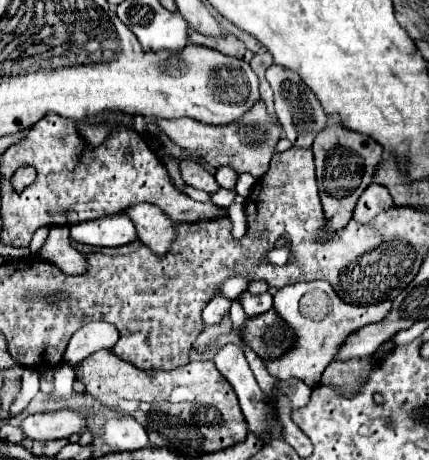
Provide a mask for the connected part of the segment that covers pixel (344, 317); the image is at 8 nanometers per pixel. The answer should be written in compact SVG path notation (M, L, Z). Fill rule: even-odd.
M327 281L287 285L277 291L273 301L275 301L273 309L289 325L289 329L295 337L295 345L291 349L287 349L285 355L265 361L265 367L273 377L280 381L295 377L304 381L311 388L319 384L323 369L331 363L331 357L335 357L335 349L339 349L339 341L343 341L343 337L347 337L347 333L353 333L355 329L359 329L363 325L381 321L391 309L391 301L389 303L383 301L377 305L345 303L343 299L339 299L339 295L333 291L331 283L327 283ZM307 293L309 293L309 297L313 295L313 311L319 311L319 315L315 315L315 317L309 317L301 311L301 299Z

